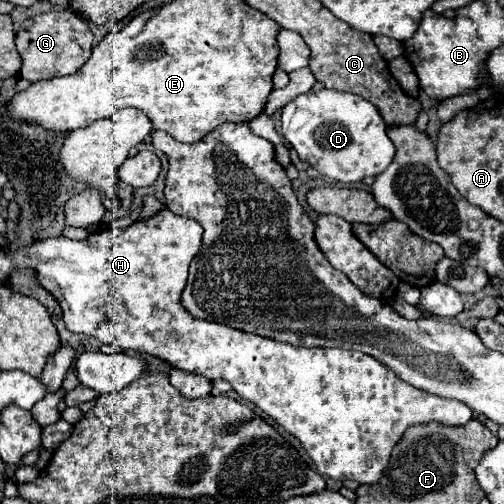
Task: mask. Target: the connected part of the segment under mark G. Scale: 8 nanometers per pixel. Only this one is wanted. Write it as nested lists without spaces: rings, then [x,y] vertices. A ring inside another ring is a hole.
[[[44,12],[26,18],[16,34],[16,48],[22,56],[20,76],[28,82],[38,82],[46,78],[74,74],[90,58],[92,40],[94,38],[90,32],[90,24],[76,12]]]

